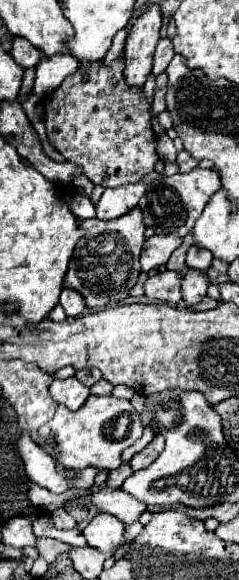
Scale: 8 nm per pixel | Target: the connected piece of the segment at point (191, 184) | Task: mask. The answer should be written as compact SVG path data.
M193 169L189 173L177 173L177 175L161 175L151 185L147 185L145 195L139 201L139 209L143 211L143 223L145 227L151 227L157 235L177 235L185 237L195 221L199 219L199 213L203 211L203 205L207 203L207 197L211 193L221 189L219 173L215 169Z

